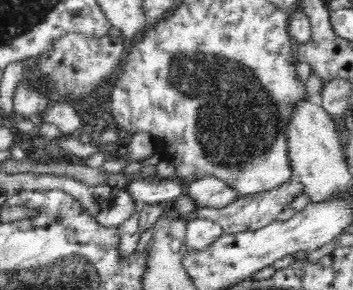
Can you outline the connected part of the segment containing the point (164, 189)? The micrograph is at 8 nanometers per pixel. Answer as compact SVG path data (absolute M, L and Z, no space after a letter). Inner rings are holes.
M178 179L160 180L158 183L146 180L129 181L125 189L139 206L165 203L170 205L180 194L185 185Z

